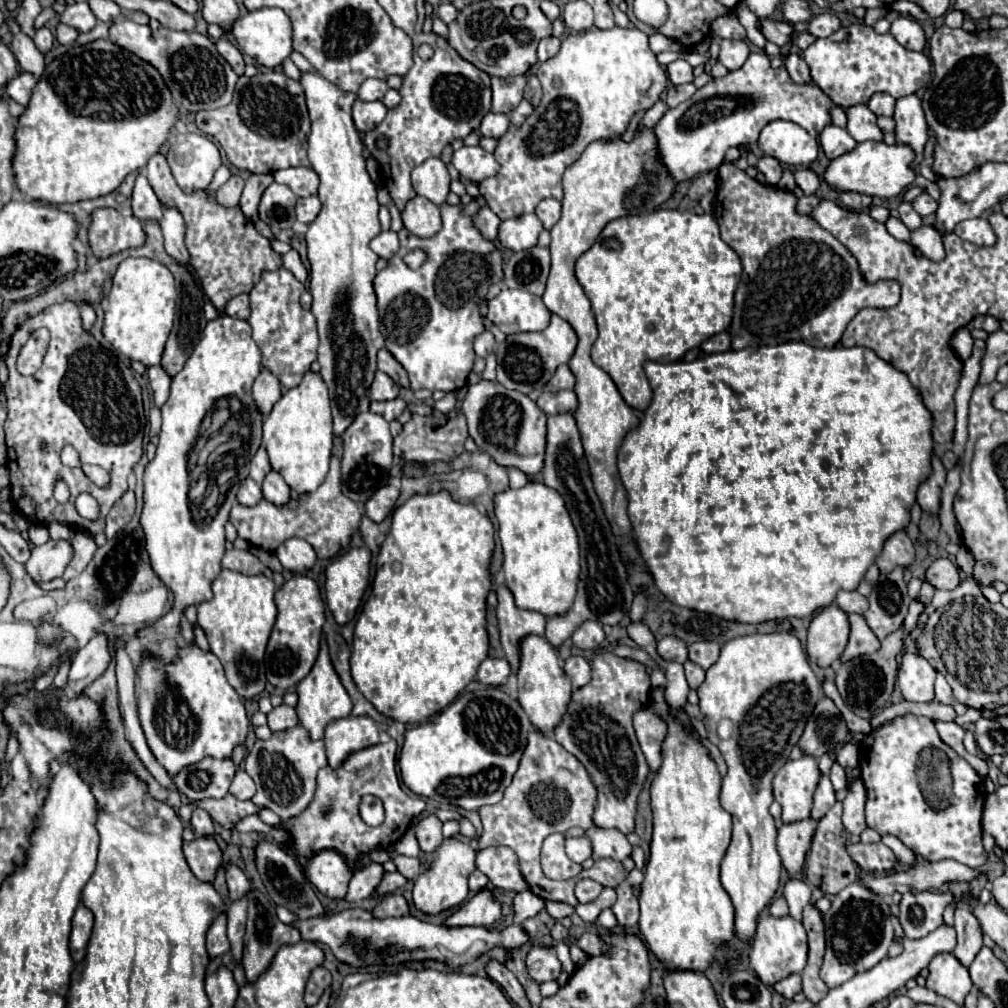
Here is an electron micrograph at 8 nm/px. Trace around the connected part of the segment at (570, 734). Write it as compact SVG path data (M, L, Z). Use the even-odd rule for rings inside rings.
M609 651L595 655L591 671L591 683L573 691L569 711L553 731L553 737L585 765L599 791L593 815L595 825L619 829L627 835L635 829L635 801L647 779L647 761L637 745L631 717L635 711L647 707L651 689L649 673L643 663L615 657Z

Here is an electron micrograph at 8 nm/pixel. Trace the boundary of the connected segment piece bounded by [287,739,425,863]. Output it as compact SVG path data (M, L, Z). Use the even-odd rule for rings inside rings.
M391 739L389 743L377 743L351 753L337 769L325 767L323 771L319 771L315 799L311 801L307 811L303 811L303 815L287 821L289 831L297 845L297 853L311 857L317 851L335 849L353 863L367 851L385 849L397 839L401 839L407 827L411 825L413 817L425 811L425 801L418 796L405 795L397 779L395 761L397 761L397 743ZM369 793L379 797L385 807L385 821L379 827L365 825L357 815L359 799Z

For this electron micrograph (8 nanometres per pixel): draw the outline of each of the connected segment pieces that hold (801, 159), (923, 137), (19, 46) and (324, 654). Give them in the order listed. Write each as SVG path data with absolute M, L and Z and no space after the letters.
M771 121L763 127L757 141L765 155L789 165L809 165L817 159L819 145L803 127L791 121Z
M911 93L905 97L899 97L895 103L895 137L897 143L909 145L915 151L915 165L921 163L923 159L923 147L927 143L927 123L925 123L925 113L921 107L921 99Z
M7 17L9 29L13 31L13 43L11 43L11 51L19 63L19 67L27 73L31 73L37 81L45 69L45 61L43 61L43 53L35 47L35 43L31 39L27 39L27 35L23 35L19 31L19 27L15 27L15 21L11 17Z
M325 639L321 643L321 651L319 651L317 663L313 665L311 673L297 685L297 695L299 695L299 705L297 705L299 723L311 733L311 739L323 739L323 731L333 719L341 719L351 713L353 705L349 699L349 693L345 691L339 675L335 673L333 665L331 665L331 657L329 657Z

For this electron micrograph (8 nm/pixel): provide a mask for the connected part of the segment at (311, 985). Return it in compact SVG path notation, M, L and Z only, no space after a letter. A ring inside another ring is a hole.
M317 967L309 981L307 981L307 989L305 989L305 1003L311 1007L319 1001L319 997L323 995L323 991L331 985L331 975L323 969L323 967Z

